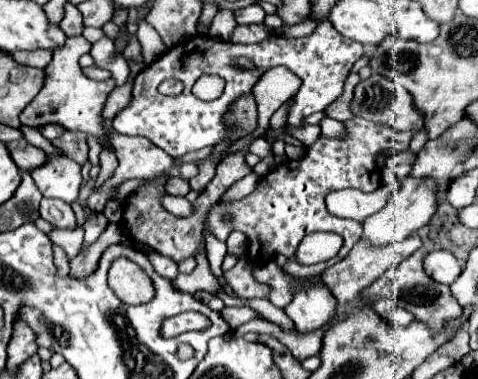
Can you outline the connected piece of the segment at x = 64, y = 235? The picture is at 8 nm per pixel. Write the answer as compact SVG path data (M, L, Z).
M77 227L74 230L54 229L49 233L51 241L66 252L69 261L79 253L83 237L84 230L81 227Z

